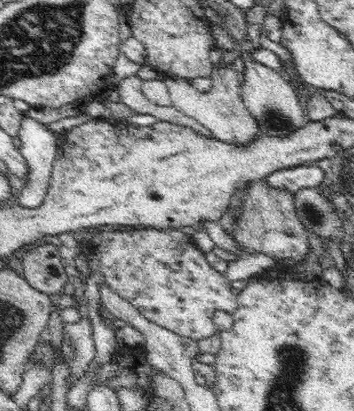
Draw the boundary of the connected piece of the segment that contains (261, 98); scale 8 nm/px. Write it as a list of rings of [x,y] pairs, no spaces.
[[[262,46],[253,47],[243,53],[245,71],[241,95],[245,107],[251,112],[263,134],[268,136],[287,137],[306,126],[311,120],[307,110],[300,103],[294,83],[284,79],[285,75],[255,60],[255,53]]]

